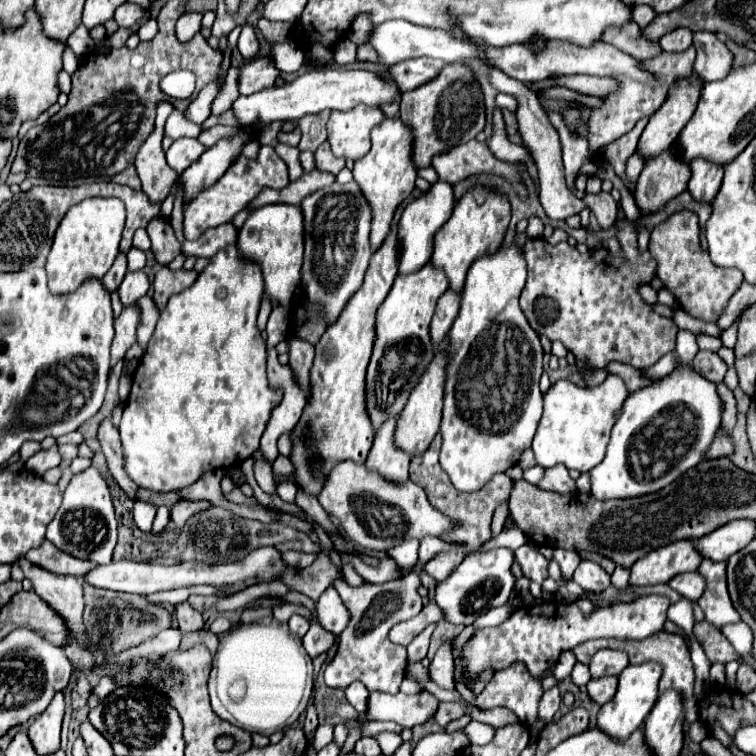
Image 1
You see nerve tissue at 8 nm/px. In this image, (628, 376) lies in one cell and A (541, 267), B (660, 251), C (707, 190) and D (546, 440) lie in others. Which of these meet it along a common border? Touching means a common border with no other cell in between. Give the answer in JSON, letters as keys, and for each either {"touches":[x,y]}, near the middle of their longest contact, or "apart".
{"A":{"touches":[625,363]},"B":"apart","C":"apart","D":{"touches":[621,379]}}

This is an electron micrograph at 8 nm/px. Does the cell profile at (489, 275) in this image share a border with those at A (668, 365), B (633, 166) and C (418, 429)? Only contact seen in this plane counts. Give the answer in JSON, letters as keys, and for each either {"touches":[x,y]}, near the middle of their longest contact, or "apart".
{"A":"apart","B":"apart","C":{"touches":[443,385]}}

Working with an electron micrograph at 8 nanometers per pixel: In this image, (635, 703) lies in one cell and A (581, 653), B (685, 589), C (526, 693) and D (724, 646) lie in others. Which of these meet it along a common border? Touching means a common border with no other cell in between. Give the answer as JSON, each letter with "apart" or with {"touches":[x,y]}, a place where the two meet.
{"A":{"touches":[660,671]},"B":"apart","C":"apart","D":"apart"}

